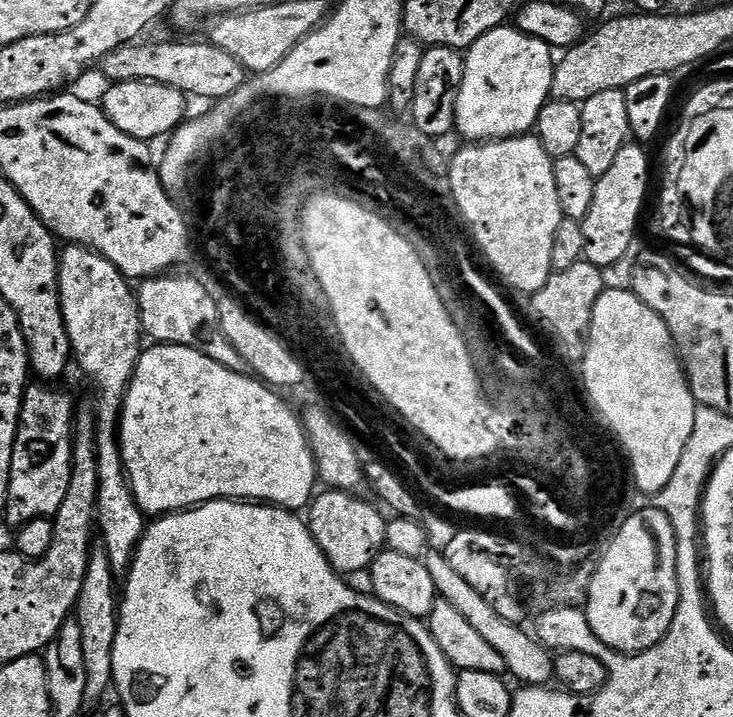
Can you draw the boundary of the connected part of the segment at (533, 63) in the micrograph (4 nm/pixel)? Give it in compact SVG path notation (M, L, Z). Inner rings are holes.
M501 26L475 40L464 56L464 77L458 90L456 127L464 142L509 140L511 136L531 133L542 106L552 95L554 52L546 42L519 32L515 26Z

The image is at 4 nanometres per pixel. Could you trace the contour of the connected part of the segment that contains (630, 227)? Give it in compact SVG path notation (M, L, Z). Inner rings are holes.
M629 142L622 146L622 150L618 150L618 159L610 165L610 170L606 170L606 174L597 179L594 202L590 202L590 214L586 214L586 218L582 221L586 234L584 259L601 269L618 262L626 254L630 242L638 236L636 223L640 220L640 211L643 210L644 199L648 196L648 156L639 147L643 148L639 143Z

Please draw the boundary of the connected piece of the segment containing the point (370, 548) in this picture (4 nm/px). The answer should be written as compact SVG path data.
M335 490L322 492L306 509L308 532L314 538L314 542L338 574L371 568L376 555L386 548L384 539L388 520L383 516L385 513L371 499L363 500L365 498L363 495Z

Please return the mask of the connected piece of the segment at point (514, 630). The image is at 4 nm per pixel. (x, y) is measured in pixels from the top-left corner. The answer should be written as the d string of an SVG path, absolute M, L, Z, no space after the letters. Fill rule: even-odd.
M429 551L423 562L430 570L430 578L434 578L437 597L450 602L450 606L454 606L462 614L462 618L466 618L466 622L470 622L470 626L474 626L474 630L478 630L478 635L488 645L494 646L494 650L498 650L498 654L502 654L502 662L507 675L513 681L515 681L514 679L520 680L516 682L524 686L544 686L553 679L553 653L543 646L535 635L529 632L528 636L527 627L511 624L506 622L506 618L501 618L495 612L494 606L490 606L490 602L486 602L486 598L482 598L482 594L478 594L478 590L474 590L474 586L470 586L470 582L466 582L466 578L461 578L458 570L454 570L454 566L450 566L443 551Z

